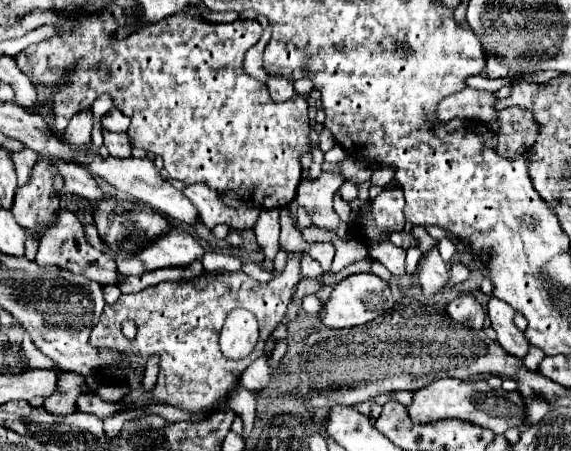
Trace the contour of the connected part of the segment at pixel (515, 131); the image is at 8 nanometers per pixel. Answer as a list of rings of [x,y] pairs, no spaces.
[[[504,109],[502,111],[504,125],[490,123],[490,129],[496,129],[498,133],[498,151],[504,155],[518,155],[526,153],[538,135],[538,129],[534,127],[534,121],[526,117],[526,111],[518,109]]]

